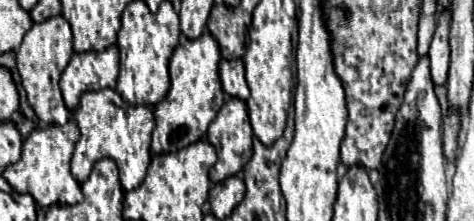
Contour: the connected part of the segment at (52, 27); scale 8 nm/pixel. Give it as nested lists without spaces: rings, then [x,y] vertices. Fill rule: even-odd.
[[[52,16],[40,24],[34,24],[18,52],[16,52],[16,60],[18,60],[18,70],[20,70],[20,78],[22,78],[22,86],[28,94],[28,102],[34,108],[36,116],[44,122],[44,124],[58,124],[62,126],[64,122],[70,120],[70,110],[66,108],[64,100],[62,100],[62,92],[58,86],[60,74],[66,68],[70,56],[74,54],[72,50],[72,30],[70,24],[62,18],[62,16]]]

